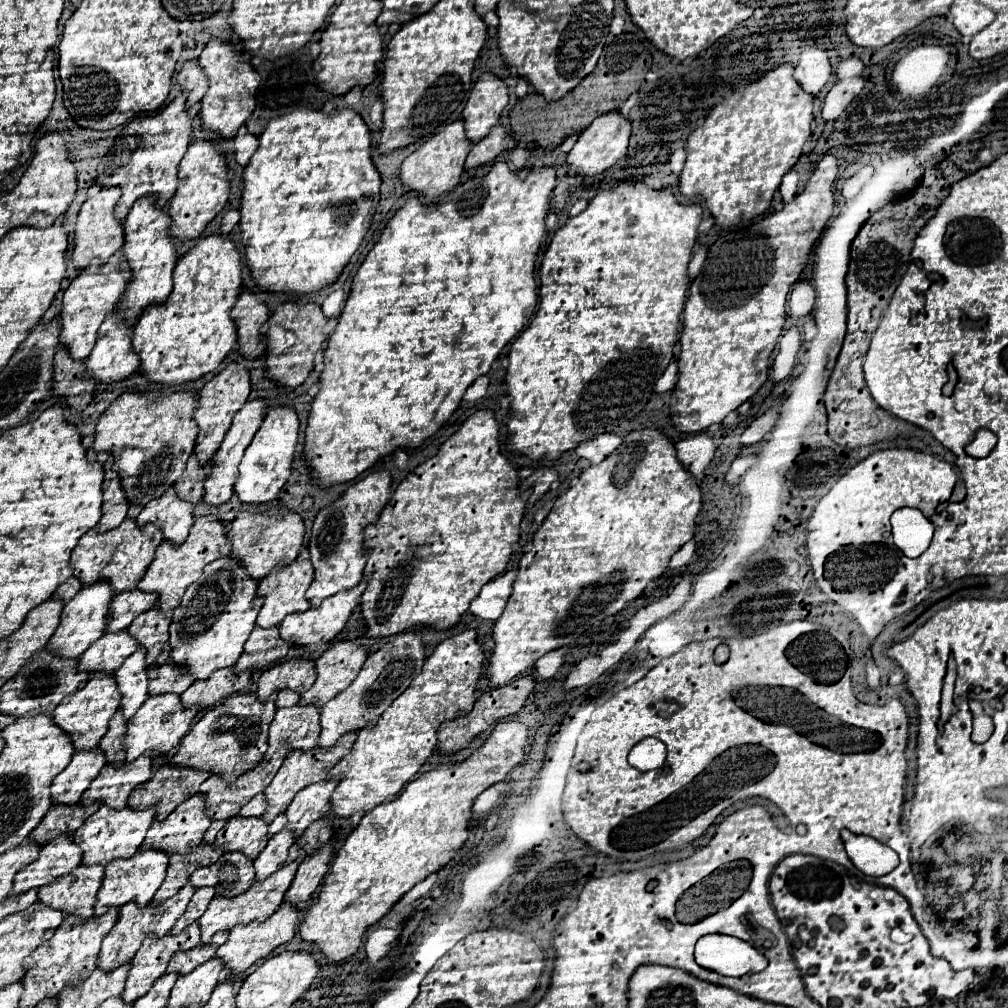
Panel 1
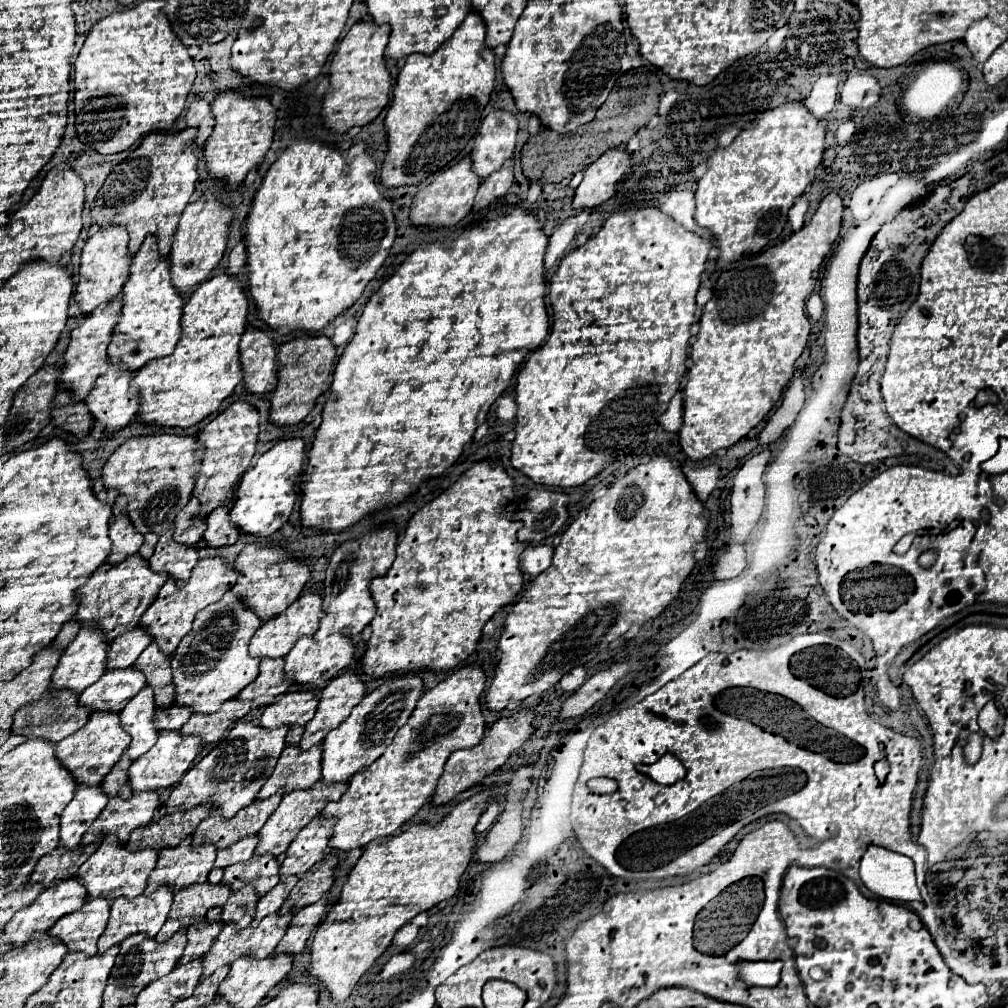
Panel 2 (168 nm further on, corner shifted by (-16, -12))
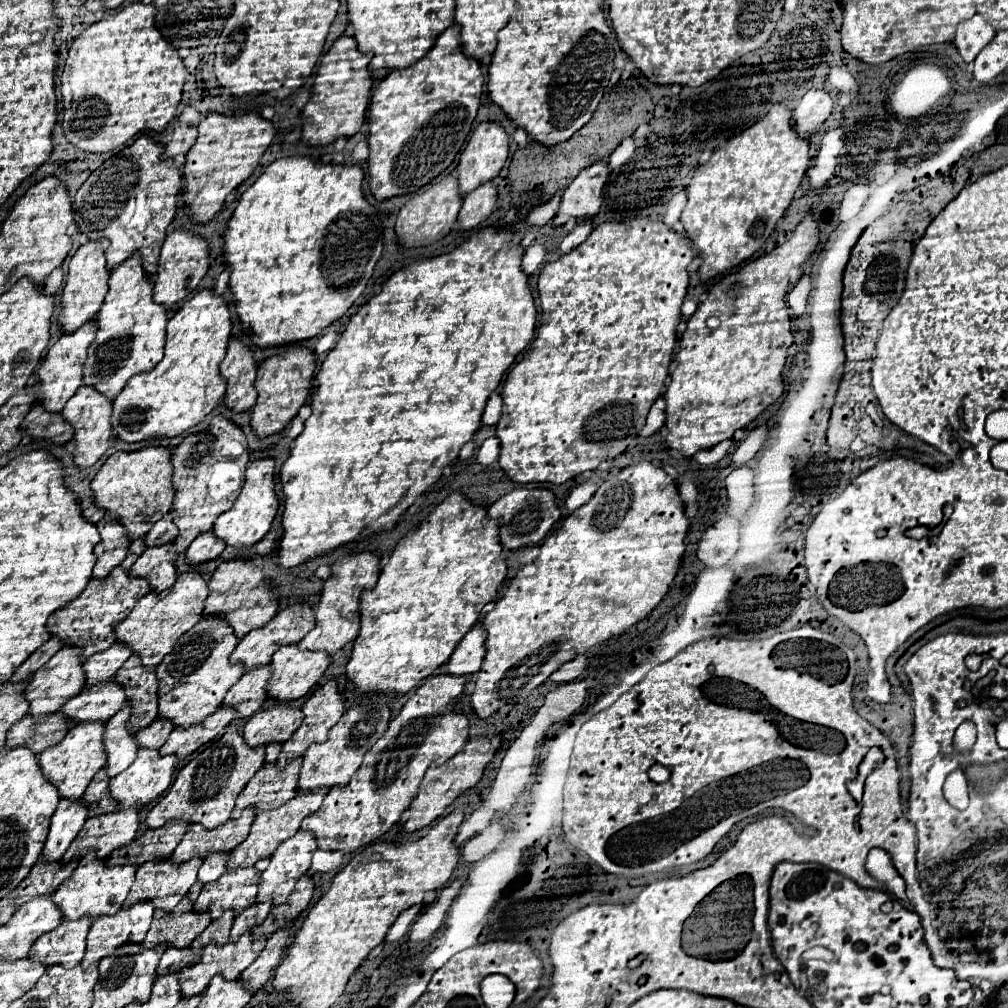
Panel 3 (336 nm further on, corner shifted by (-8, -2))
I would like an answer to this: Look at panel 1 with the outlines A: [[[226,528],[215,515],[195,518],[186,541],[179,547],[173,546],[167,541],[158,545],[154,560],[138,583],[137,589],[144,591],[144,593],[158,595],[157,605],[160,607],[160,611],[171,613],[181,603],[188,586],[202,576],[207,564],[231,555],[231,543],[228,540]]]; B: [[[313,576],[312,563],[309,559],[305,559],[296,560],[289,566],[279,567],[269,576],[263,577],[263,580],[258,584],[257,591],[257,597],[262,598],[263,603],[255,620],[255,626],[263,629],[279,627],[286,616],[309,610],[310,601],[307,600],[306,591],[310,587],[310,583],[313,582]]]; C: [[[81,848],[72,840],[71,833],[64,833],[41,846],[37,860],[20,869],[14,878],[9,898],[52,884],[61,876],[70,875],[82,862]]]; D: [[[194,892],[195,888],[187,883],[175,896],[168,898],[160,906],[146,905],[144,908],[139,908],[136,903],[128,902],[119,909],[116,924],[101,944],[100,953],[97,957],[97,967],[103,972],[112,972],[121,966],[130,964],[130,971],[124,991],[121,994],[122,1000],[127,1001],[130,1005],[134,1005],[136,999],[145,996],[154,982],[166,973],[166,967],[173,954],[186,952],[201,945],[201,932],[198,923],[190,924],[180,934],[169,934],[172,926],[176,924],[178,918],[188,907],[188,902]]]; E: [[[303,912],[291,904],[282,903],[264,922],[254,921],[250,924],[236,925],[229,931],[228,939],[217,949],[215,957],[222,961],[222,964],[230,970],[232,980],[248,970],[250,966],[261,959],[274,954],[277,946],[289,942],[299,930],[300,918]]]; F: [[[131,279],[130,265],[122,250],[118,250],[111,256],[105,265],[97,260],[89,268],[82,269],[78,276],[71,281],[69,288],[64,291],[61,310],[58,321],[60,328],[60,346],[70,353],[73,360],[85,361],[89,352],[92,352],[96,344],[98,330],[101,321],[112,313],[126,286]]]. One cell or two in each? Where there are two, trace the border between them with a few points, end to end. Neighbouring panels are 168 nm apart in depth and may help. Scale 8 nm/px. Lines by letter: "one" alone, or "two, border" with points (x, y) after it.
A: one
B: one
C: one
D: two, border (168, 934), (166, 933), (162, 937), (149, 935), (132, 956), (130, 964)
E: one
F: one

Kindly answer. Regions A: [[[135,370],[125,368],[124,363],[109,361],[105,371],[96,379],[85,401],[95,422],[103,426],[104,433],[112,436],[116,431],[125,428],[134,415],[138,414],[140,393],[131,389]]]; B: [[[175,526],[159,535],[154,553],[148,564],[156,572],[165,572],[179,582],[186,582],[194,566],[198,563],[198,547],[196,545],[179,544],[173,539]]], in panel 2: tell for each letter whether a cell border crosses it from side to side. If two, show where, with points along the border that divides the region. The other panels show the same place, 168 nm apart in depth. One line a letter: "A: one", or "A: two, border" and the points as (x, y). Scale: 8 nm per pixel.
A: one
B: one

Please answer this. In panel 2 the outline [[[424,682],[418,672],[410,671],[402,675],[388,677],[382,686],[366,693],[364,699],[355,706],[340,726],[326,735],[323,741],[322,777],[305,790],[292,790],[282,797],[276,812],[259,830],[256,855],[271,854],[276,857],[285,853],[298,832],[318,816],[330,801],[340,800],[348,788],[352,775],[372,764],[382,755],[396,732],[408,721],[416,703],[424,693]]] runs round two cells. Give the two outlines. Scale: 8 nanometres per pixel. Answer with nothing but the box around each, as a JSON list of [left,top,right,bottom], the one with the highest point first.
[[322,672,424,783],[256,779,349,857]]

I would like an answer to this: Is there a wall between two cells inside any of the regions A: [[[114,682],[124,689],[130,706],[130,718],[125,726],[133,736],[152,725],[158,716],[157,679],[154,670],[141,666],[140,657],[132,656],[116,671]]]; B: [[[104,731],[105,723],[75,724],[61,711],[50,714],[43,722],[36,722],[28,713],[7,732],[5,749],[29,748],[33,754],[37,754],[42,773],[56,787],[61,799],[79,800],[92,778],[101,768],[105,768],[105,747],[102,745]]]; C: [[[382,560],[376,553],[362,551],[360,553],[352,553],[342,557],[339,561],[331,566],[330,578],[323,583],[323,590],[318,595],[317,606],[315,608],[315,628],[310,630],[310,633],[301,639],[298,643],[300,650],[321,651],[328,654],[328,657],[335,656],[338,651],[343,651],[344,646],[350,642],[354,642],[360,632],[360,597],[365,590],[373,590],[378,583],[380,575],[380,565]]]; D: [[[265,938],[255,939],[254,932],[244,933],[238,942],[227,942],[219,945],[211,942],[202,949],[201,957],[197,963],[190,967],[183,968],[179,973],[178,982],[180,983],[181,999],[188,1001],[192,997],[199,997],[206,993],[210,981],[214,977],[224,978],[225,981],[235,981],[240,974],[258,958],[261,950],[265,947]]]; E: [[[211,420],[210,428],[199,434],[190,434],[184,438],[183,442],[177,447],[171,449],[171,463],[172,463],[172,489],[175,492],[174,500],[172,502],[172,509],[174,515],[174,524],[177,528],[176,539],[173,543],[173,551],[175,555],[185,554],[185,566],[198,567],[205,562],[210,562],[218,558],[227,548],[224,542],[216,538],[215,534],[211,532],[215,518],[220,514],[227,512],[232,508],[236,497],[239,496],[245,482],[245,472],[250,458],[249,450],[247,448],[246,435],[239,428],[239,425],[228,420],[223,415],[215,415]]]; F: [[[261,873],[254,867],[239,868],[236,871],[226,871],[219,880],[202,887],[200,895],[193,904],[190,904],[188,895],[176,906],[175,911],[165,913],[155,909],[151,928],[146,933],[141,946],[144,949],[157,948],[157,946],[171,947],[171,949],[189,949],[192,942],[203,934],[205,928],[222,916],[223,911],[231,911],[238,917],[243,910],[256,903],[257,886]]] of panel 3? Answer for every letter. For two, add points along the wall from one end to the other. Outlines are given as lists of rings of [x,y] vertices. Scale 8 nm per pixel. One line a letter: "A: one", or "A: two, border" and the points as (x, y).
A: one
B: two, border (75, 725), (57, 743), (37, 755)
C: one
D: one
E: two, border (210, 531), (208, 530), (197, 536), (189, 544), (185, 553)
F: two, border (193, 904), (192, 908), (194, 910), (206, 912), (212, 921)

